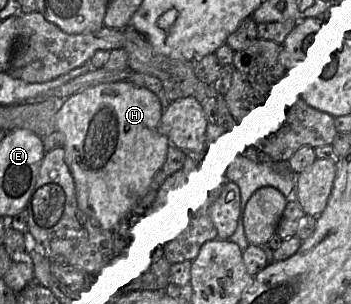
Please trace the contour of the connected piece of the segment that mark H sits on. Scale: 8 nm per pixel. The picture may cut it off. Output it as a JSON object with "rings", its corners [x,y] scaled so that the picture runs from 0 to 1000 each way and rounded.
{"rings":[[[370,270],[291,273],[194,319],[157,378],[160,431],[182,447],[182,523],[214,602],[222,681],[265,734],[319,766],[345,766],[359,747],[390,740],[396,697],[427,681],[447,648],[447,625],[433,622],[442,579],[462,556],[481,487],[481,457],[462,438],[462,355],[450,322],[430,299]]]}

